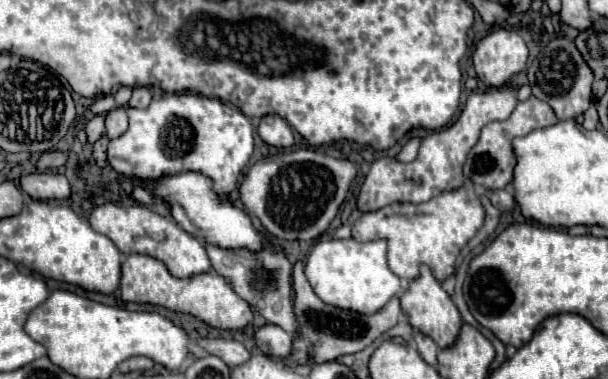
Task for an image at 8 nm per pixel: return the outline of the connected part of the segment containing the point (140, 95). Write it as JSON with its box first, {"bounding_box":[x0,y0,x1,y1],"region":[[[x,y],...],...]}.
{"bounding_box":[129,88,151,108],"region":[[[133,88],[133,96],[129,100],[129,106],[147,108],[147,104],[151,104],[151,90],[149,88]]]}

